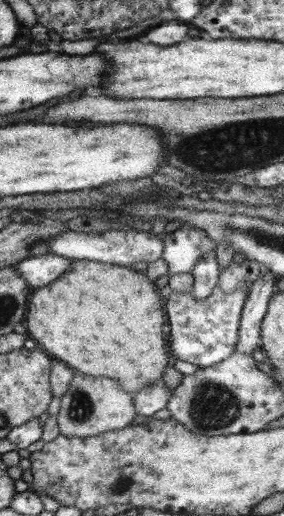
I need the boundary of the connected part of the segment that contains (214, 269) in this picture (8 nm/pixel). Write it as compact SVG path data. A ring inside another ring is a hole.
M208 251L198 259L194 269L189 272L194 278L191 292L198 299L206 299L219 284L220 265L215 251Z

